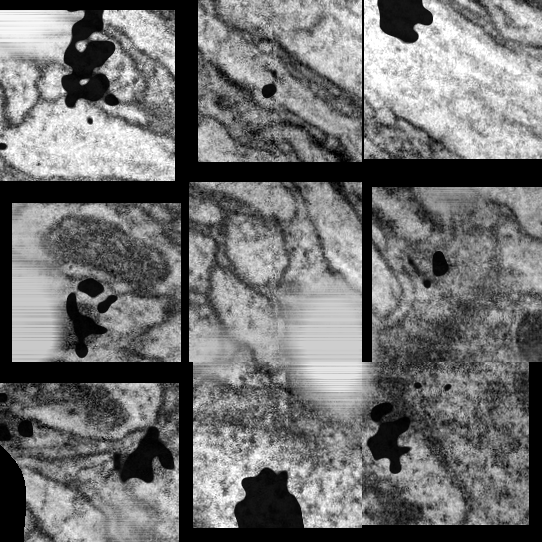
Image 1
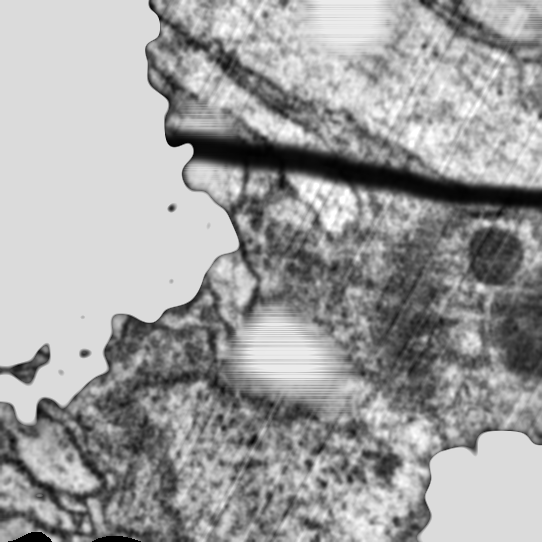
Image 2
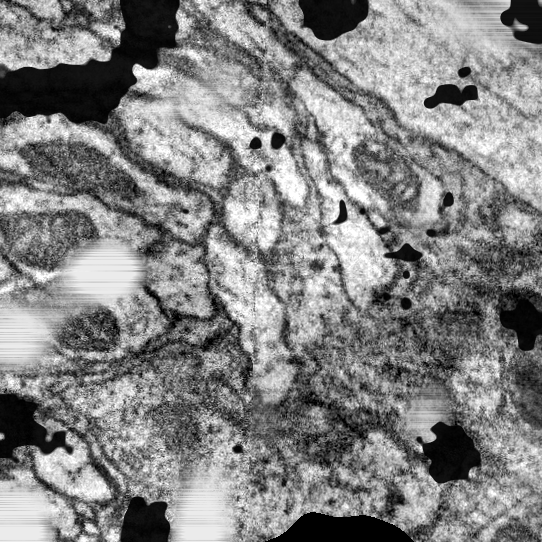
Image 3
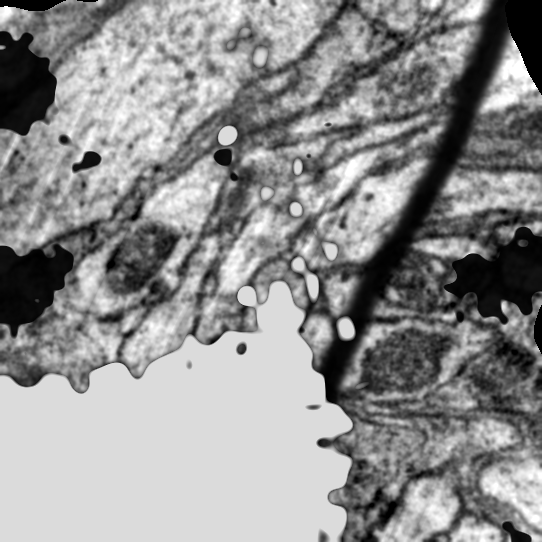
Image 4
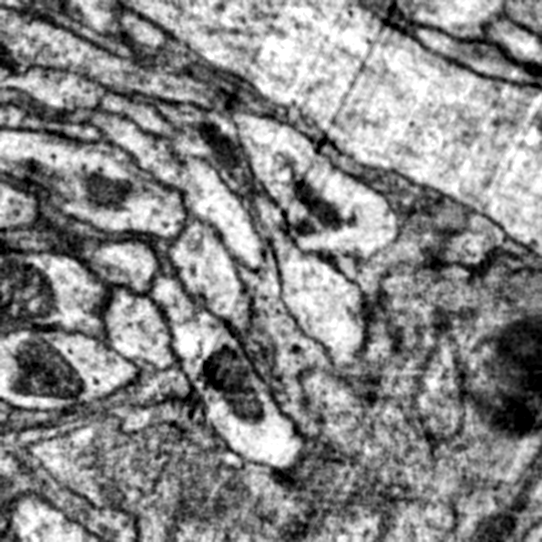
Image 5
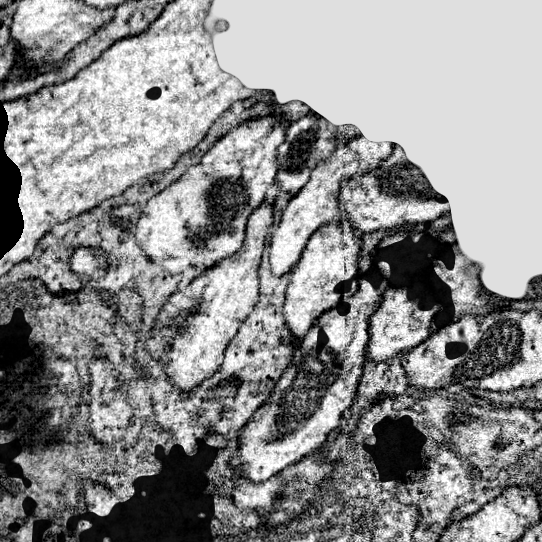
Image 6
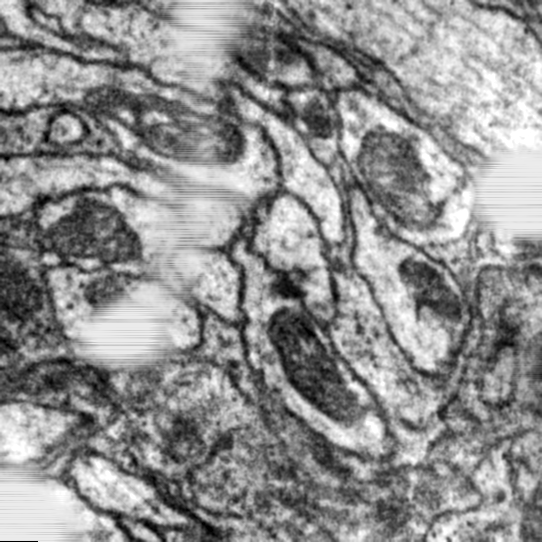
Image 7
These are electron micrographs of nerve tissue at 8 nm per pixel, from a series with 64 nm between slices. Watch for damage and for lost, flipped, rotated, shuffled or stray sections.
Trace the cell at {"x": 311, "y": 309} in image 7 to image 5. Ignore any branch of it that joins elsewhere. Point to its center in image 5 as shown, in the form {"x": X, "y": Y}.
{"x": 207, "y": 270}

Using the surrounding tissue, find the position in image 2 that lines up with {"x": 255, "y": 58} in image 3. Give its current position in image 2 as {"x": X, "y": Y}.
{"x": 206, "y": 95}

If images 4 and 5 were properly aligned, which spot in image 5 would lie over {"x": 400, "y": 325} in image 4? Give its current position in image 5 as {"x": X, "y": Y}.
{"x": 30, "y": 335}

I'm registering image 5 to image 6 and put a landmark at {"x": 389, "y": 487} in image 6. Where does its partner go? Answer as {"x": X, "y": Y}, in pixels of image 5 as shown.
{"x": 168, "y": 499}

